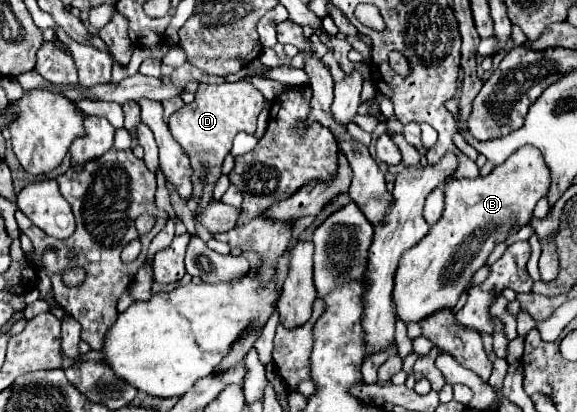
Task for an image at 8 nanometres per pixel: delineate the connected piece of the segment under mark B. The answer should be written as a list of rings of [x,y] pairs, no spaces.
[[[530,145],[520,147],[518,151],[514,151],[502,165],[494,167],[494,171],[492,171],[490,175],[486,175],[486,177],[480,177],[480,175],[478,175],[476,179],[450,179],[450,181],[446,183],[446,187],[444,187],[444,211],[442,211],[442,217],[438,219],[438,223],[434,223],[434,225],[430,227],[428,235],[426,235],[418,245],[414,245],[414,249],[408,249],[406,253],[402,253],[402,261],[398,263],[398,273],[394,275],[394,311],[396,311],[396,317],[398,317],[400,321],[404,321],[404,323],[418,323],[418,321],[430,317],[430,315],[436,313],[436,311],[452,309],[452,307],[458,303],[458,299],[460,299],[460,295],[462,295],[462,291],[464,291],[464,285],[466,285],[468,281],[472,281],[472,275],[484,265],[484,261],[488,259],[488,255],[492,253],[492,249],[494,249],[498,243],[502,243],[508,235],[516,233],[520,227],[524,227],[524,225],[530,223],[532,211],[534,211],[536,203],[548,193],[548,187],[550,187],[550,169],[546,167],[546,163],[544,163],[544,159],[542,159],[542,153],[540,153],[538,149],[534,149],[534,147],[530,147]]]

